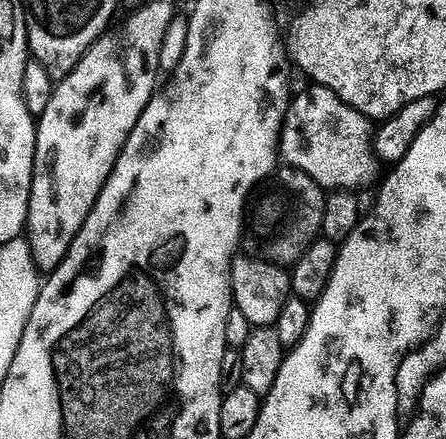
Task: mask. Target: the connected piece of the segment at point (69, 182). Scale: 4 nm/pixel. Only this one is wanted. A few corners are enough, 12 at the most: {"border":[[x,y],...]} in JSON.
{"border":[[72,92],[36,119],[26,238],[59,265],[142,113]]}

